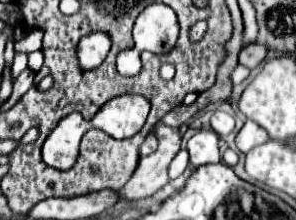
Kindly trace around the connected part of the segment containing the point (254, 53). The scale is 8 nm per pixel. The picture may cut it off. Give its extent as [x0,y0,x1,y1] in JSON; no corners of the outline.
[238,43,268,69]

